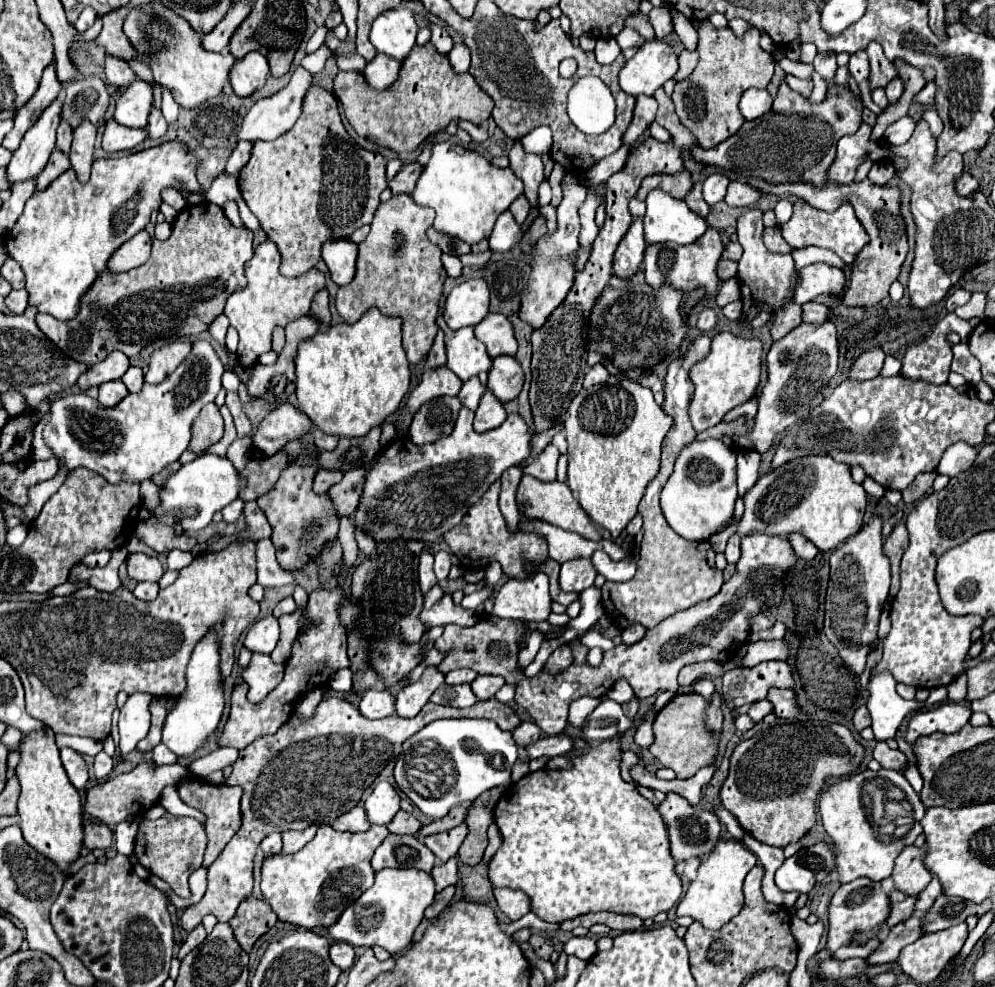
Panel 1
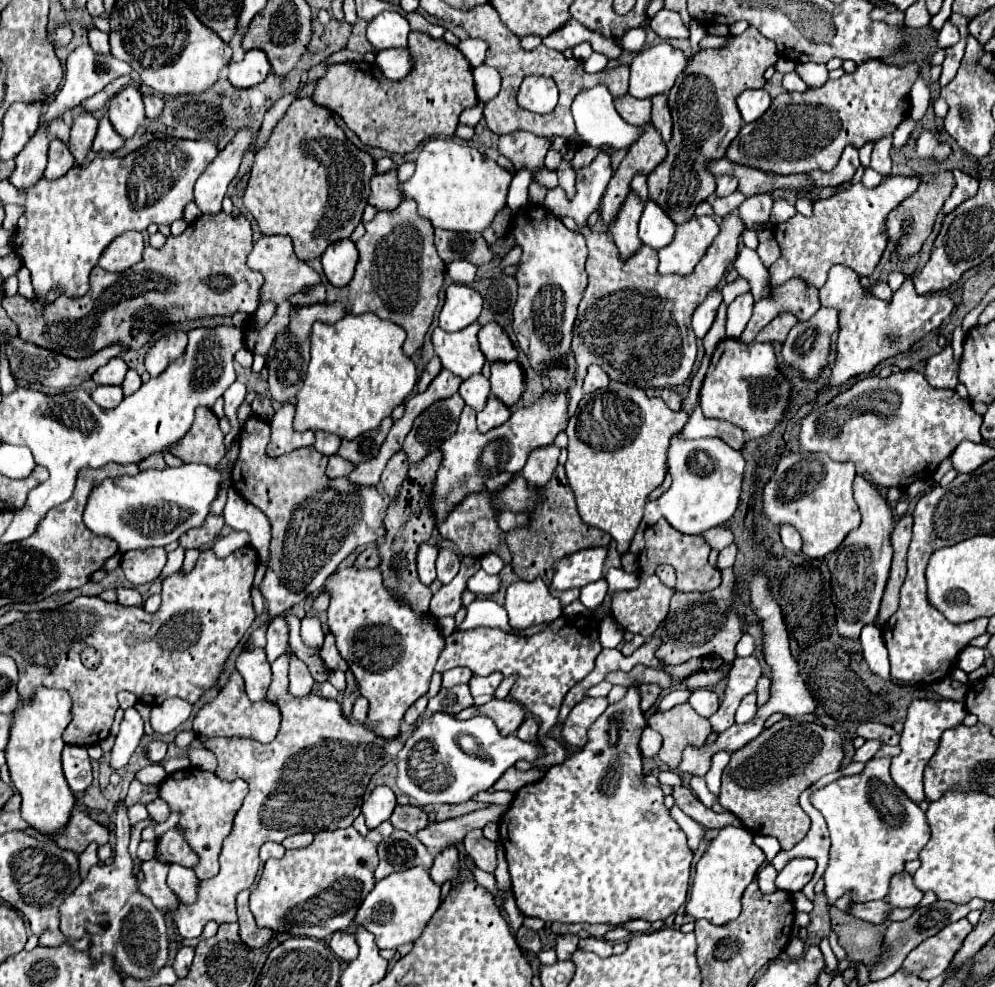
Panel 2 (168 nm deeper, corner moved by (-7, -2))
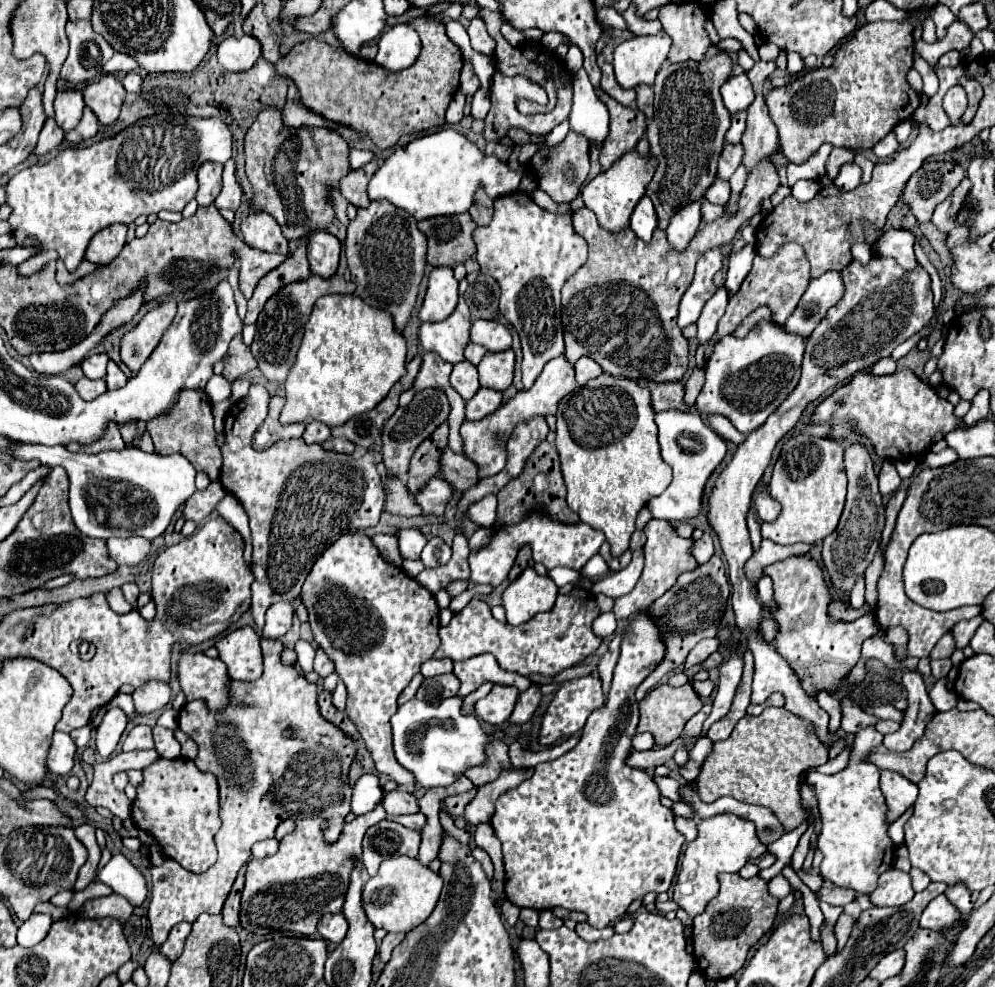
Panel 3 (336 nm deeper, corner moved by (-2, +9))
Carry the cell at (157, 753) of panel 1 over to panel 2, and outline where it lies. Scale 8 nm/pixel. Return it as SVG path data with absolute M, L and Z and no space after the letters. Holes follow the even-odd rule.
M152 740L148 746L146 746L146 758L150 762L160 762L164 760L166 756L166 744L160 742L160 740Z

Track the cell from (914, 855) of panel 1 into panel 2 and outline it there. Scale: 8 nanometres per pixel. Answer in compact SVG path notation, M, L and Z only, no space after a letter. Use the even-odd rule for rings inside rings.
M900 872L890 882L890 892L886 896L886 902L892 908L916 908L920 904L922 896L924 896L924 892L920 892L920 888L916 888L912 876L908 872Z

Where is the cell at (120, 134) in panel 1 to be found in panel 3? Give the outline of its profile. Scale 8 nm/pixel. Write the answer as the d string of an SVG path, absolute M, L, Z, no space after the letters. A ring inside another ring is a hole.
M85 107L79 125L77 125L73 131L69 131L69 133L65 135L65 139L71 141L71 143L79 143L79 141L85 141L85 139L95 137L97 131L99 131L99 123L97 123L97 119L95 119L95 113L93 113L89 107Z

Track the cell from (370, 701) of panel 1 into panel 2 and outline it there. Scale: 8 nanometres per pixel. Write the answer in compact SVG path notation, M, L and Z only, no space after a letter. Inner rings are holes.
M362 696L356 698L354 708L352 708L352 720L354 720L356 724L362 724L364 718L366 718L366 712L368 712L368 702L364 702Z

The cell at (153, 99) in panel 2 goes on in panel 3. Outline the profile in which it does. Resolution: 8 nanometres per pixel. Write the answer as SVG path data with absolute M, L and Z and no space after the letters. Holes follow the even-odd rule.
M127 73L123 79L121 79L123 87L127 93L139 93L141 87L143 87L143 79L139 73Z

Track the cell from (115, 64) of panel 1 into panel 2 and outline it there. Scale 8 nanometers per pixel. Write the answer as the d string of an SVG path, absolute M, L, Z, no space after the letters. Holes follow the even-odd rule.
M90 28L88 30L88 44L92 50L96 50L98 54L108 54L110 46L108 46L108 34L100 32L98 28Z

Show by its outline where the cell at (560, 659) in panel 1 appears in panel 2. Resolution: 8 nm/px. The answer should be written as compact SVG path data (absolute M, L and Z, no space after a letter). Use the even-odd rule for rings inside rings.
M562 614L542 632L528 638L518 638L500 628L478 626L472 630L452 632L445 639L445 644L434 668L435 672L443 673L456 666L466 666L478 676L488 676L494 670L500 670L506 678L516 674L516 682L512 686L510 696L514 696L516 702L522 702L538 720L542 720L538 744L544 744L546 754L534 760L534 768L550 768L562 764L566 758L566 747L561 740L548 738L548 730L552 728L552 724L556 724L560 704L566 692L592 670L594 660L602 650L598 642L596 618L584 614L576 616Z

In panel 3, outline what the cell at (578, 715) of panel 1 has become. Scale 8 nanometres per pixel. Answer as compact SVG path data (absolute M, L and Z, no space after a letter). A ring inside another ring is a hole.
M589 675L589 677L581 677L581 679L571 679L571 681L565 681L559 691L555 693L553 701L549 703L549 709L543 717L543 725L541 725L541 735L539 735L539 743L541 745L551 745L555 743L557 739L561 737L571 737L571 735L577 735L587 717L591 715L593 709L601 707L605 701L603 697L603 689L601 689L601 679L595 677L595 675Z

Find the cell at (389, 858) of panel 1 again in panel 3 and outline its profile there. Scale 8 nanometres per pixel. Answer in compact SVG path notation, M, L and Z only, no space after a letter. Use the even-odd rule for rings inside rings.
M383 819L381 823L373 825L365 839L363 839L363 865L369 871L369 875L377 875L379 865L385 859L397 857L397 855L409 855L417 857L419 851L419 831L407 829L401 823Z

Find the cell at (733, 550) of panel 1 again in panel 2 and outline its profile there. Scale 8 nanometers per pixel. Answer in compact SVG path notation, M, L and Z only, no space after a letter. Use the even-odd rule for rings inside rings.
M730 544L730 546L722 548L722 550L720 550L720 554L718 554L718 562L716 562L716 568L718 568L718 570L730 568L730 566L734 564L734 558L736 558L736 546L734 546L734 544Z

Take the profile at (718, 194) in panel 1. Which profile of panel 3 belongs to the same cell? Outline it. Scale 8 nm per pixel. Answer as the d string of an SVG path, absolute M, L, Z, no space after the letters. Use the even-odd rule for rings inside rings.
M725 143L723 153L721 153L721 157L719 157L717 177L719 177L719 179L729 179L729 177L735 173L735 169L741 165L741 159L743 159L743 145Z

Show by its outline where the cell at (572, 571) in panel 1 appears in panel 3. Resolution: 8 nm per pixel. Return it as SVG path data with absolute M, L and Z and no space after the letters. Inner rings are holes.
M543 513L529 515L525 521L521 521L515 527L503 527L493 533L493 539L487 547L479 549L477 553L469 555L469 567L471 567L471 581L473 583L483 583L497 587L507 579L507 573L513 567L513 561L517 557L517 551L523 545L531 545L533 551L533 561L543 563L547 569L555 567L569 567L575 571L581 571L593 555L599 553L601 545L605 543L605 535L599 529L587 527L585 523L575 523L575 525L563 525L557 521L547 519Z

